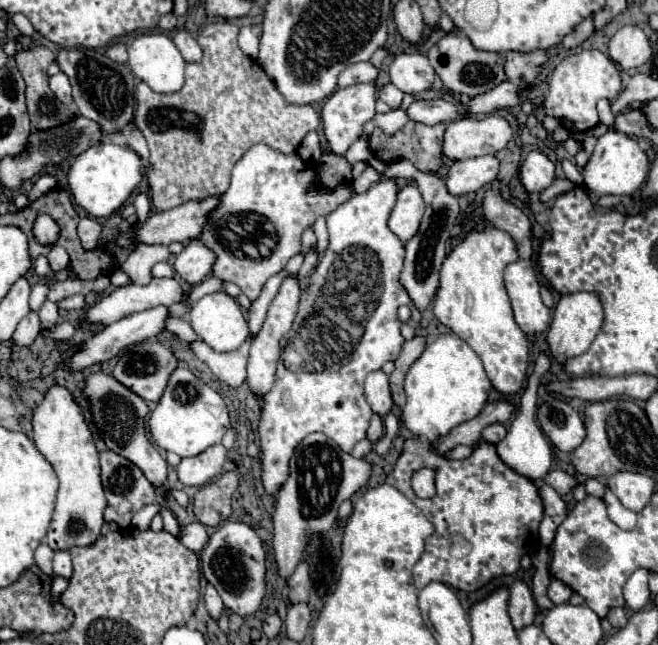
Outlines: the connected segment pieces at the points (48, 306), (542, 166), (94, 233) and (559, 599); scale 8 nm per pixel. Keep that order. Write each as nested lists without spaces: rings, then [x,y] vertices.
[[[46,301],[38,315],[40,315],[40,321],[42,321],[42,329],[52,329],[52,327],[56,327],[58,317],[60,317],[60,315],[58,315],[58,305],[52,303],[52,301]]]
[[[530,151],[520,167],[520,181],[530,193],[540,193],[552,185],[556,179],[556,165],[548,155],[540,151]]]
[[[92,217],[80,219],[80,223],[78,223],[78,237],[82,241],[82,247],[84,249],[92,249],[96,245],[98,237],[100,237],[100,231],[102,231],[102,225],[96,219],[92,219]]]
[[[552,579],[550,587],[548,587],[548,597],[550,597],[556,605],[566,603],[566,601],[570,599],[570,595],[572,595],[572,589],[570,589],[570,587],[566,587],[566,585],[564,585],[562,581],[558,581],[558,579]]]

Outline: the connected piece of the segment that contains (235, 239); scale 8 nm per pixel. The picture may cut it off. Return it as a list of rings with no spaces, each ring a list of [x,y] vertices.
[[[266,143],[250,147],[236,161],[230,187],[220,195],[218,207],[210,211],[198,237],[216,253],[212,275],[236,283],[250,301],[258,299],[268,277],[282,271],[290,257],[300,253],[302,233],[310,229],[320,215],[332,213],[356,195],[350,183],[326,189],[318,187],[316,181],[318,169],[304,161],[298,151],[282,155],[282,151],[274,151]]]

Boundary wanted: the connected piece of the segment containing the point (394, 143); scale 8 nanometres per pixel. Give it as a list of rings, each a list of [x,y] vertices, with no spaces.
[[[408,121],[394,135],[386,135],[382,129],[376,129],[370,137],[370,147],[386,163],[396,161],[396,159],[408,159],[408,161],[414,163],[416,169],[420,169],[424,173],[436,173],[444,167],[444,153],[442,153],[444,131],[446,131],[446,123],[438,123],[438,125],[428,127],[428,125],[422,125],[422,123]]]

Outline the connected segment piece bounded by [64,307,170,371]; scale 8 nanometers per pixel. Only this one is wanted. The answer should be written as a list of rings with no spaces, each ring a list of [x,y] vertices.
[[[152,307],[152,309],[146,309],[146,311],[140,311],[140,313],[134,313],[134,315],[128,315],[112,325],[108,325],[104,331],[96,333],[94,337],[86,339],[84,341],[84,349],[72,353],[66,361],[64,361],[64,369],[72,369],[72,371],[82,371],[94,363],[100,363],[100,361],[108,361],[112,357],[116,357],[120,353],[120,349],[128,347],[128,345],[134,345],[134,343],[142,343],[150,337],[156,337],[160,331],[164,331],[164,325],[170,317],[170,311],[168,307]]]

